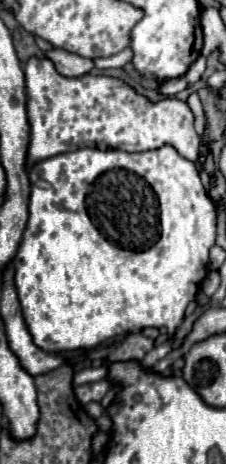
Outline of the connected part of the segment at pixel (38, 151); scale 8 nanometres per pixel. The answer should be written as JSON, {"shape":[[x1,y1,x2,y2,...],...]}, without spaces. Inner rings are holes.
{"shape":[[30,57,24,73,28,119,32,127,28,167,36,161,82,147,96,147,102,151,150,151,160,149,162,145,172,145,182,157,198,163,200,137,194,131,194,115,186,103,178,99,150,103,114,77,84,75,82,79,68,79,56,71,48,57]]}

